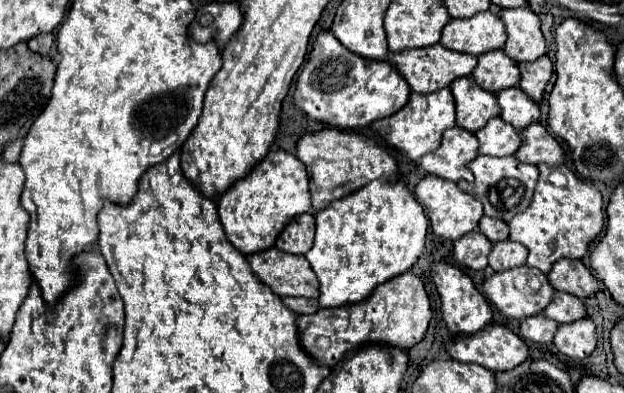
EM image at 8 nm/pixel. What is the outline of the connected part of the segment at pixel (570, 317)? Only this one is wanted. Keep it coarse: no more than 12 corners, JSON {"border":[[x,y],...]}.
{"border":[[556,291],[544,315],[556,323],[586,317],[582,299]]}

